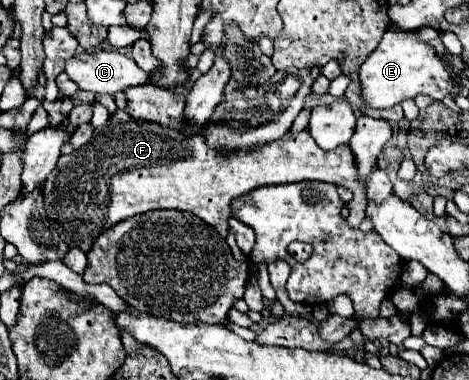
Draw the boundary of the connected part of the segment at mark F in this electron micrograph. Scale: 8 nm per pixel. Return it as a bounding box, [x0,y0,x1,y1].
[44,122,364,252]

